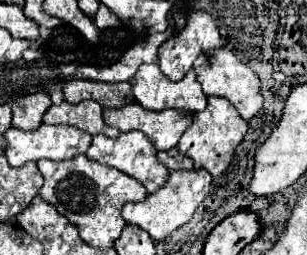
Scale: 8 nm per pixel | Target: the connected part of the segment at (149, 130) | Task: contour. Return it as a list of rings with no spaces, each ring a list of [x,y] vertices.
[[[131,102],[123,108],[105,108],[103,118],[121,132],[141,130],[157,150],[169,150],[177,146],[181,134],[189,128],[193,114],[187,110],[151,112],[137,102]]]

